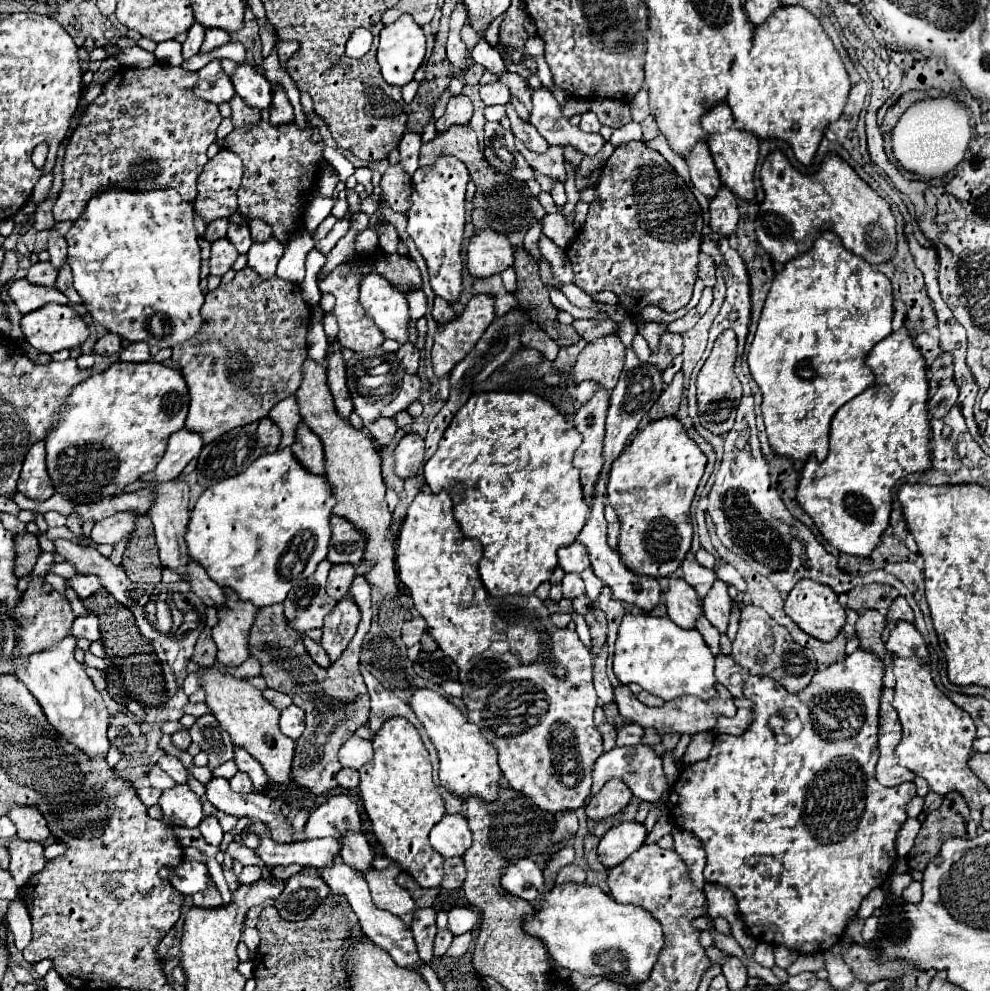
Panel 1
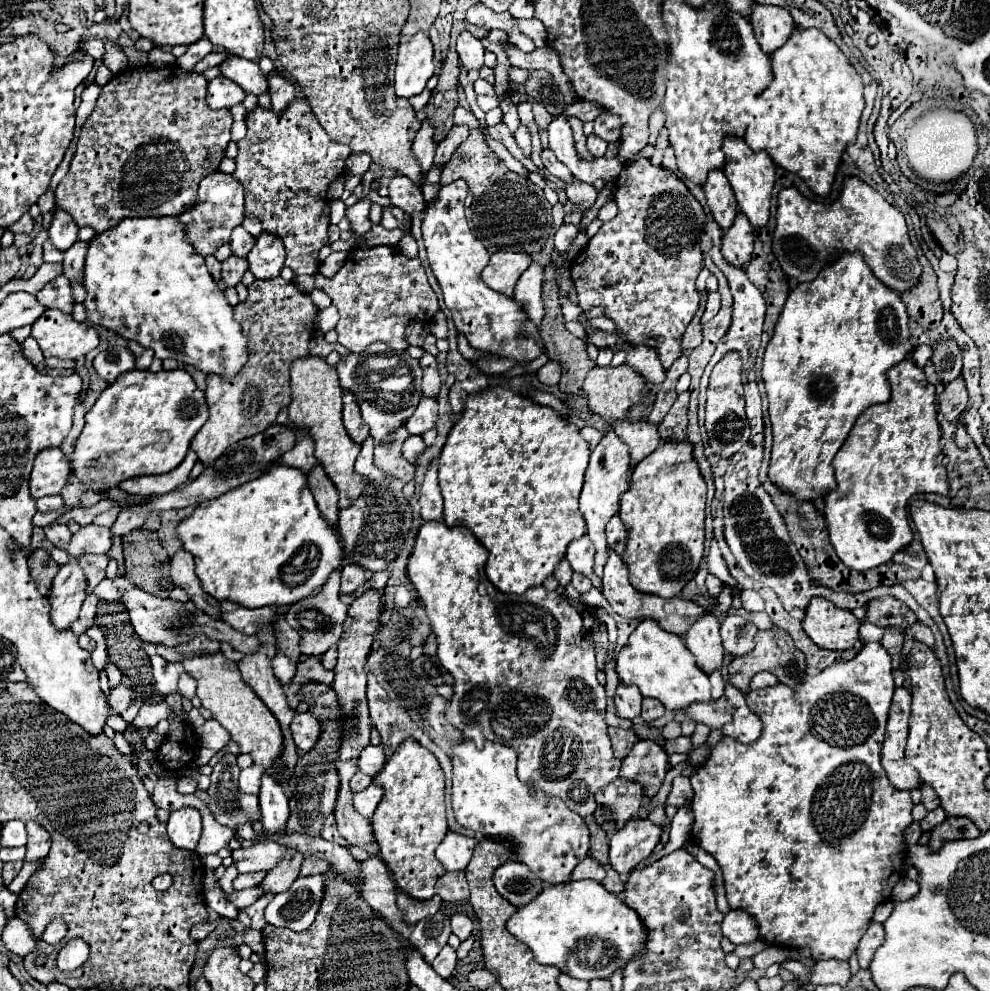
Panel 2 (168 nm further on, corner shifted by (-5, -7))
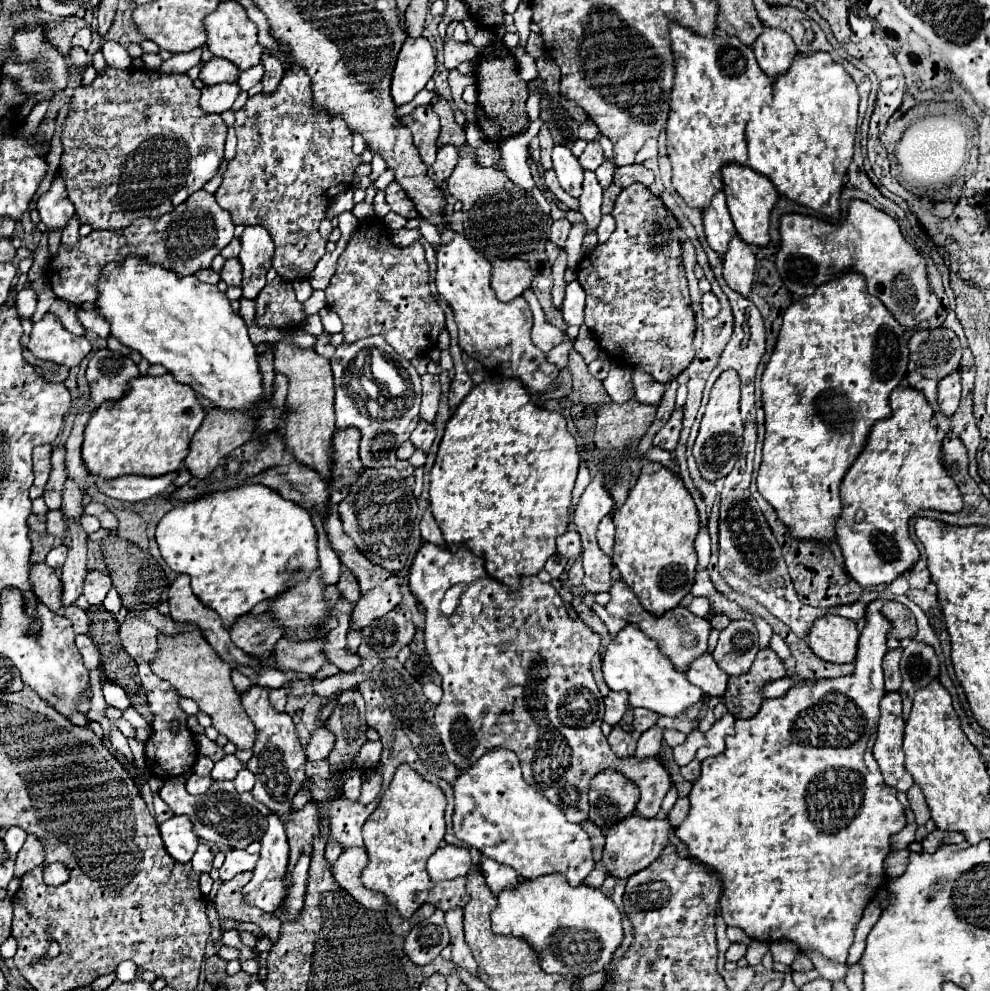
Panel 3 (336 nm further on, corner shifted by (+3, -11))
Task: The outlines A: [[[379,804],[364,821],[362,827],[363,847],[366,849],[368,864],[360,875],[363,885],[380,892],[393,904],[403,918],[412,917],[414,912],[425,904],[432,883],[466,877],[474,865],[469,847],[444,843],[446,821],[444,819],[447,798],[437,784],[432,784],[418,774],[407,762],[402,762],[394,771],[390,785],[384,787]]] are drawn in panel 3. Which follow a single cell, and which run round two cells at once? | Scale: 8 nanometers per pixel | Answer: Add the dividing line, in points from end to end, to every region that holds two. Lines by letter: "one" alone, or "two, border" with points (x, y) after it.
A: two, border (443, 841), (426, 861), (425, 870), (432, 882)

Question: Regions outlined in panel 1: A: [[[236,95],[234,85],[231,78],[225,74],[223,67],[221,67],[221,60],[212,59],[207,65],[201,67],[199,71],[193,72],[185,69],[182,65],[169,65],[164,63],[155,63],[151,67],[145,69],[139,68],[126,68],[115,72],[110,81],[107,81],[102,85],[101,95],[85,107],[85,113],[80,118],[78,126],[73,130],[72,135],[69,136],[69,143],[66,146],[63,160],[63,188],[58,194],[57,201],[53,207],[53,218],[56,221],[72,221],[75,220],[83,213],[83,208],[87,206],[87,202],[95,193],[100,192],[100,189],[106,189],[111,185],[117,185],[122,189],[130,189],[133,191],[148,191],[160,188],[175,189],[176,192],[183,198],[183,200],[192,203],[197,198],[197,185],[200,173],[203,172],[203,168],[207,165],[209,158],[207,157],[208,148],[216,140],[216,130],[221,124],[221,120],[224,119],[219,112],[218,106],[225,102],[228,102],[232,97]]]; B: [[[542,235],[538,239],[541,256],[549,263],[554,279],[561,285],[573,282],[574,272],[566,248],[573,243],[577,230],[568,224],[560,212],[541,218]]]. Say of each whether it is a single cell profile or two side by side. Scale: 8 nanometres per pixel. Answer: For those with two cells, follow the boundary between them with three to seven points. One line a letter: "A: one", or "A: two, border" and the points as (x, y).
A: two, border (196, 72), (197, 77), (192, 91), (200, 98), (217, 106)
B: two, border (542, 234), (548, 236), (558, 246), (565, 249)

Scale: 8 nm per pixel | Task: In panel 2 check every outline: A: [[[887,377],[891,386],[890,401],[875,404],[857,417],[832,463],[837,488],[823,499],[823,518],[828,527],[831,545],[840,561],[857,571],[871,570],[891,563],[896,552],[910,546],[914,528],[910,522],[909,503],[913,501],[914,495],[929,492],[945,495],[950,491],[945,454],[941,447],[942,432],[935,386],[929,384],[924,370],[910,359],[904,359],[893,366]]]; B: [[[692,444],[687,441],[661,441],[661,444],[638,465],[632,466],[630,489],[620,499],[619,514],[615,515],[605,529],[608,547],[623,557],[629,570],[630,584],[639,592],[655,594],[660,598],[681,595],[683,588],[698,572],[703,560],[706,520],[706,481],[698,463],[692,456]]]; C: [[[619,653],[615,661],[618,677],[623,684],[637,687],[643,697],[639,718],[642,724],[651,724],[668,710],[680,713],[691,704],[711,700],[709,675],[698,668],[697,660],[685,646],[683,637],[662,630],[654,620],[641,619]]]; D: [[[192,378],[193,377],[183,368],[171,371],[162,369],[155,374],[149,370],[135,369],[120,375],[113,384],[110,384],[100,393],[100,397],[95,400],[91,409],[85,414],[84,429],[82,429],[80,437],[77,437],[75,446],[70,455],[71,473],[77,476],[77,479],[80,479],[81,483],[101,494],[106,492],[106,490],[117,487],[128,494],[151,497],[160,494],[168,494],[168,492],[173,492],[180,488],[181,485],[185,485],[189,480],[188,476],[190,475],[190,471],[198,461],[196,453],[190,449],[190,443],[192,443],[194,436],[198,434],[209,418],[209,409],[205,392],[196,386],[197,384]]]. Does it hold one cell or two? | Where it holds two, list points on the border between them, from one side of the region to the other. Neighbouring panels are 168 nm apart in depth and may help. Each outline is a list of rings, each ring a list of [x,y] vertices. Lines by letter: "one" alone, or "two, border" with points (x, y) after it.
A: one
B: two, border (616, 515), (621, 519), (627, 531), (622, 555)
C: two, border (643, 697), (656, 699), (666, 710)
D: two, border (189, 448), (181, 462), (173, 469), (164, 473), (137, 475), (125, 479), (117, 487)

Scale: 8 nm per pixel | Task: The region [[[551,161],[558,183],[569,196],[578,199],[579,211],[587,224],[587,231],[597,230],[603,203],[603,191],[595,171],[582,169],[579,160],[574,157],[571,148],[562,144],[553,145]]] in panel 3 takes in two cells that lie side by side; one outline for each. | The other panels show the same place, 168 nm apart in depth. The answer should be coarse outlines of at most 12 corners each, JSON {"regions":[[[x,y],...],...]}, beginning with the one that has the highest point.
{"regions":[[[553,145],[551,161],[569,196],[582,193],[583,169],[571,148]],[[583,169],[578,201],[588,232],[603,216],[603,191],[595,171]]]}

